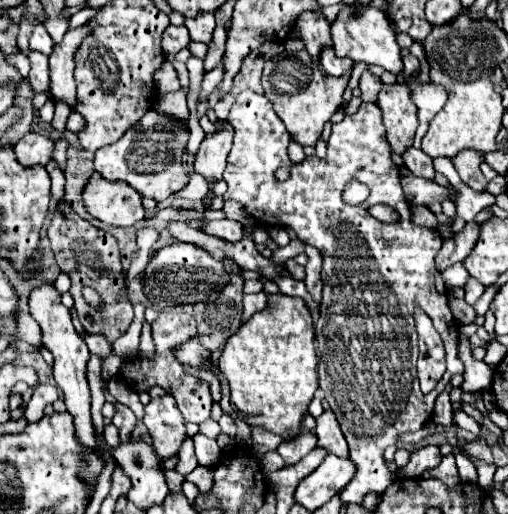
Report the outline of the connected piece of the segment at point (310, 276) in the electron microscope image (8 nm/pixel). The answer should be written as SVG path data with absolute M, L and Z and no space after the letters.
M306 246L306 254L308 254L308 264L306 264L306 278L304 284L310 292L310 296L320 302L322 300L322 280L318 276L318 262L322 260L322 256L318 254L318 250L314 246Z

